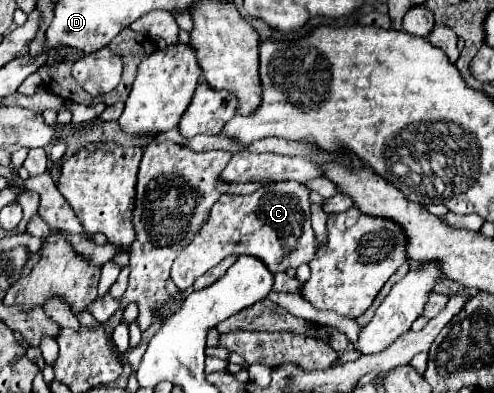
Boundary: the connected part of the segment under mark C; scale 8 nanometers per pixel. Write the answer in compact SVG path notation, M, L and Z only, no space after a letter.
M268 182L268 186L262 186L260 190L252 194L222 194L218 202L210 210L208 222L200 228L200 232L194 236L194 240L178 254L172 266L172 280L180 290L186 290L192 286L192 282L214 268L220 260L224 260L230 254L250 254L264 262L268 262L270 272L282 272L288 266L298 268L302 262L310 262L316 248L314 248L314 230L310 226L310 188L302 182Z

